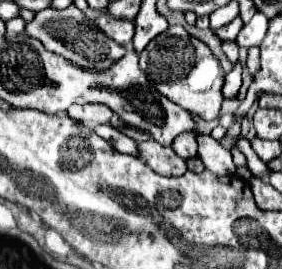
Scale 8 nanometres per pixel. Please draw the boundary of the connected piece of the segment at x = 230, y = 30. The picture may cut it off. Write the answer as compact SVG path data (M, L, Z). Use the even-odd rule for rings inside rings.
M237 17L237 19L231 21L229 25L225 25L225 27L221 27L221 29L215 29L213 33L215 33L215 37L219 37L221 41L233 41L233 39L237 37L237 33L241 31L241 27L243 27L241 17Z

